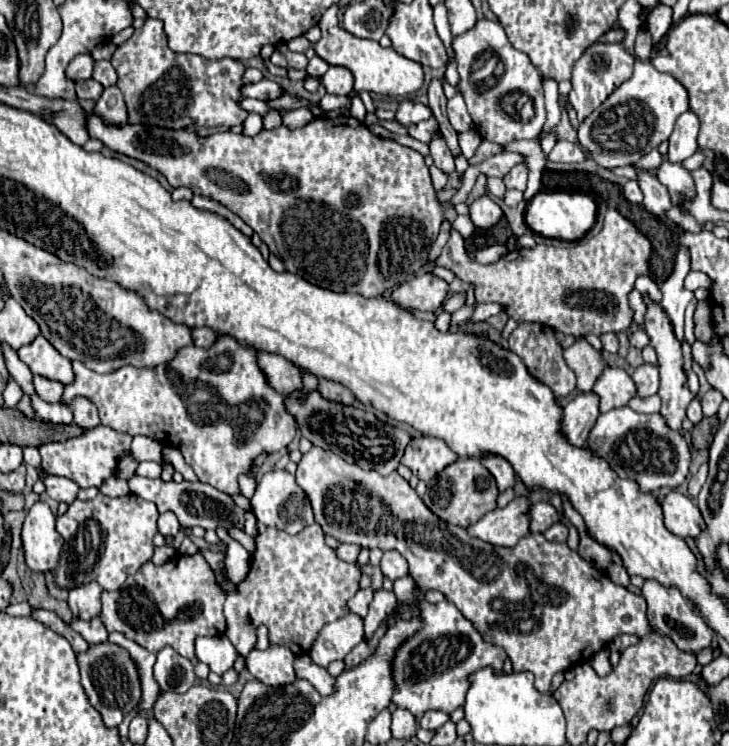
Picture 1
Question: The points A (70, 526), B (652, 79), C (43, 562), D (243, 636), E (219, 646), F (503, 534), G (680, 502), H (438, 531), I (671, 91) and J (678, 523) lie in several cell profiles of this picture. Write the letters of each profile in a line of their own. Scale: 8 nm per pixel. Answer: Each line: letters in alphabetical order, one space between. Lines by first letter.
A
B I
C
D
E
F
G J
H

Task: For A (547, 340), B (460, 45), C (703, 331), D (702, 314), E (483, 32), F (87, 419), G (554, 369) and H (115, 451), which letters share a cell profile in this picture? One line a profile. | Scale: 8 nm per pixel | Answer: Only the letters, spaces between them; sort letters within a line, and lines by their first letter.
A G
B E
C D
F
H

